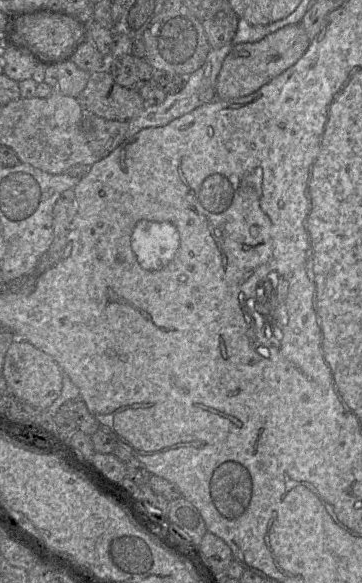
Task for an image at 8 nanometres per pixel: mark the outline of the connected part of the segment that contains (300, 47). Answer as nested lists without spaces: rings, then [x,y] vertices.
[[[301,24],[288,25],[255,43],[241,43],[226,56],[216,84],[216,99],[230,100],[250,95],[293,66],[311,40]]]

